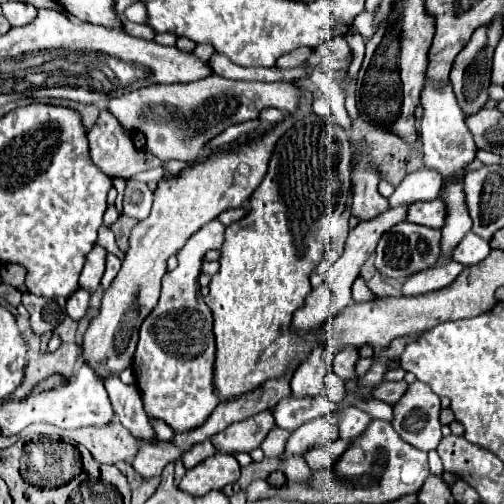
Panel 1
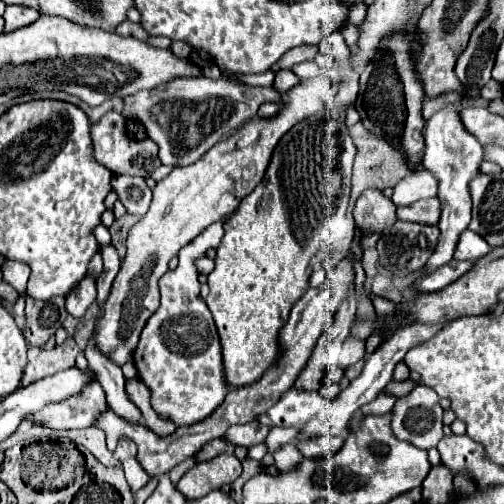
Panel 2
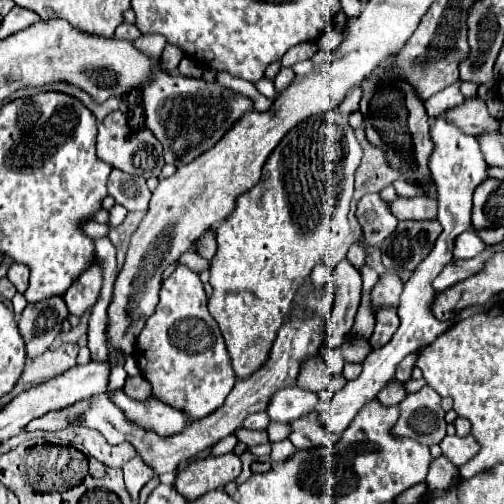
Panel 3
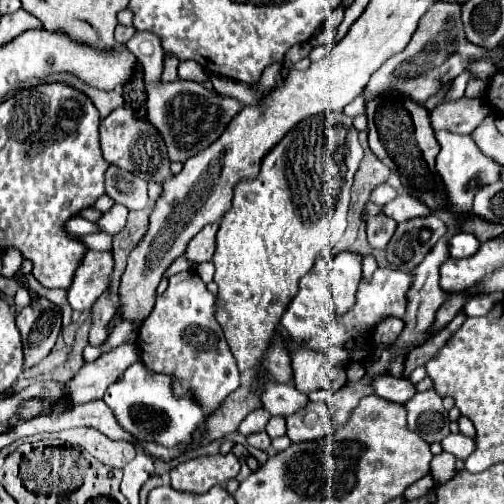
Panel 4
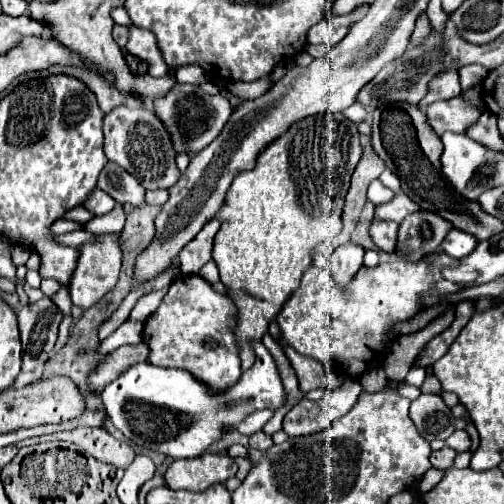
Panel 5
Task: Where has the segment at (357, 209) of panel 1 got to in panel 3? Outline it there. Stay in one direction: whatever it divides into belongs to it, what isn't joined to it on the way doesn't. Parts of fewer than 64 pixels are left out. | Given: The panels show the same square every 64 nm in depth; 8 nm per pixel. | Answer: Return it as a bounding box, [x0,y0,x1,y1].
[356,194,398,246]

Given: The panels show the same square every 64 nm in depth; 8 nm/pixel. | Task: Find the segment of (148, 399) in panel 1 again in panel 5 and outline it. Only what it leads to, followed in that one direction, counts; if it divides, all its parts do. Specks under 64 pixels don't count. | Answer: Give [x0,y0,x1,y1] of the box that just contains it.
[144,276,240,390]

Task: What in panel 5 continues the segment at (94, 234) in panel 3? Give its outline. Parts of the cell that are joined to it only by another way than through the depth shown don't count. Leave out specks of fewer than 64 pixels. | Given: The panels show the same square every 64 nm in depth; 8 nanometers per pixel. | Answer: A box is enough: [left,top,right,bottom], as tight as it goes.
[50,220,82,236]

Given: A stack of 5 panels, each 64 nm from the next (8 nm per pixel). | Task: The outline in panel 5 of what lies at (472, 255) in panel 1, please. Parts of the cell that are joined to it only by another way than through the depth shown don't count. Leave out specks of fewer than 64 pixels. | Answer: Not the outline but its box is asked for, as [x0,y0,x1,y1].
[440,228,478,258]

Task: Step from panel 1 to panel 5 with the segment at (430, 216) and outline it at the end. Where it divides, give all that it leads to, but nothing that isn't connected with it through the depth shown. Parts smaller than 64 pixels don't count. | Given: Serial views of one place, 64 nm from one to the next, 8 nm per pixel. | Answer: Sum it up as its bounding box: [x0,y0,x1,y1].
[374,194,420,222]

